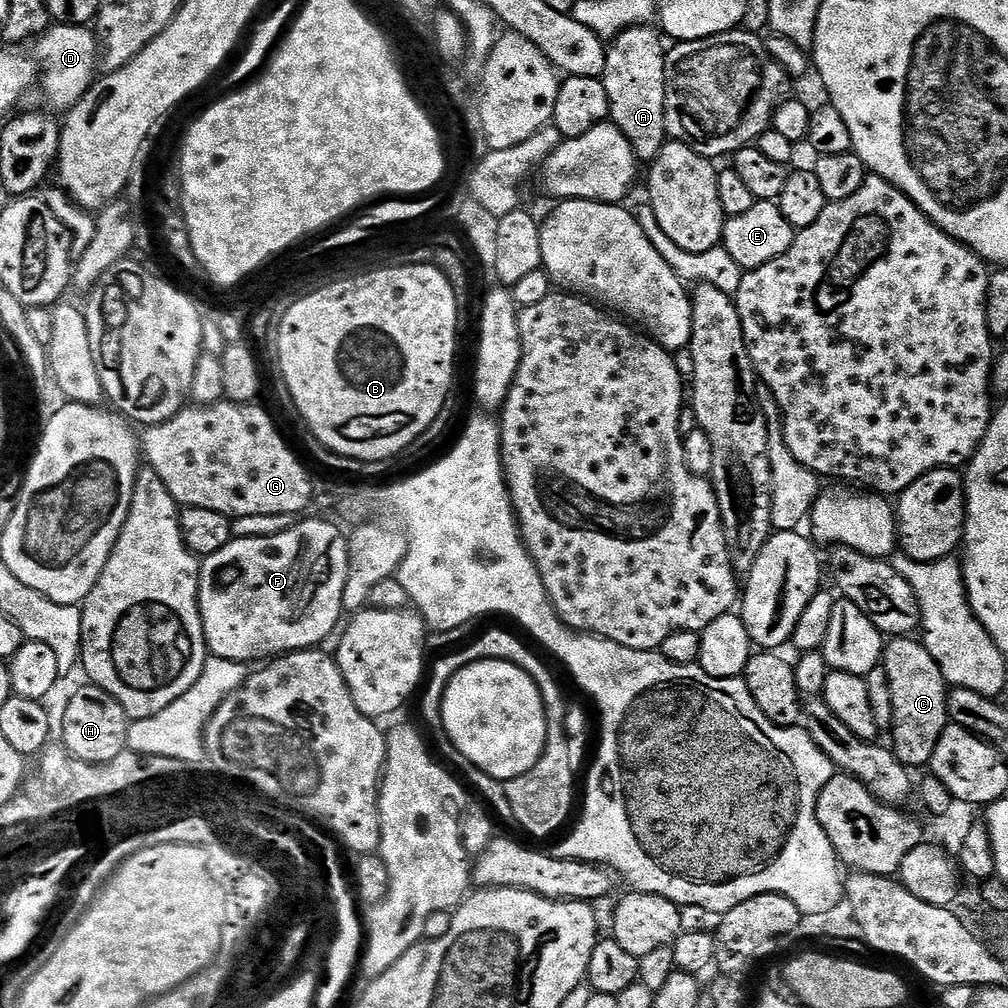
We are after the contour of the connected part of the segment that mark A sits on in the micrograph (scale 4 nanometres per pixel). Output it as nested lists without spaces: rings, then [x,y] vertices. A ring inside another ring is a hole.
[[[641,26],[627,28],[621,36],[616,37],[607,45],[607,49],[606,66],[602,79],[606,86],[606,98],[610,98],[608,114],[611,123],[615,124],[618,130],[622,130],[622,134],[628,139],[634,150],[637,161],[651,162],[669,139],[666,130],[666,62],[668,58],[665,41],[655,27]]]

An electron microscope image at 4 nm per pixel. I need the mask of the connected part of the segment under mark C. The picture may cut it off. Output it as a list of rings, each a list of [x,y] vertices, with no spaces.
[[[898,636],[889,639],[884,645],[884,659],[882,661],[886,676],[889,678],[890,693],[893,698],[894,718],[890,735],[890,747],[895,756],[904,767],[916,770],[916,767],[929,765],[931,756],[937,746],[937,742],[944,729],[949,725],[948,719],[948,694],[950,686],[942,678],[942,670],[934,658],[924,649],[923,643],[919,639],[907,636]]]

